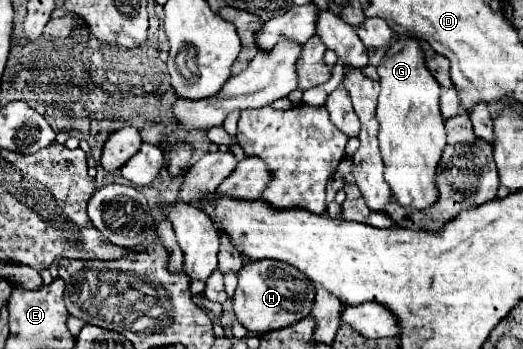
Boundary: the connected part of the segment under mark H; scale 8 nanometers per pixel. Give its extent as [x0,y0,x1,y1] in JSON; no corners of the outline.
[233,260,315,332]

